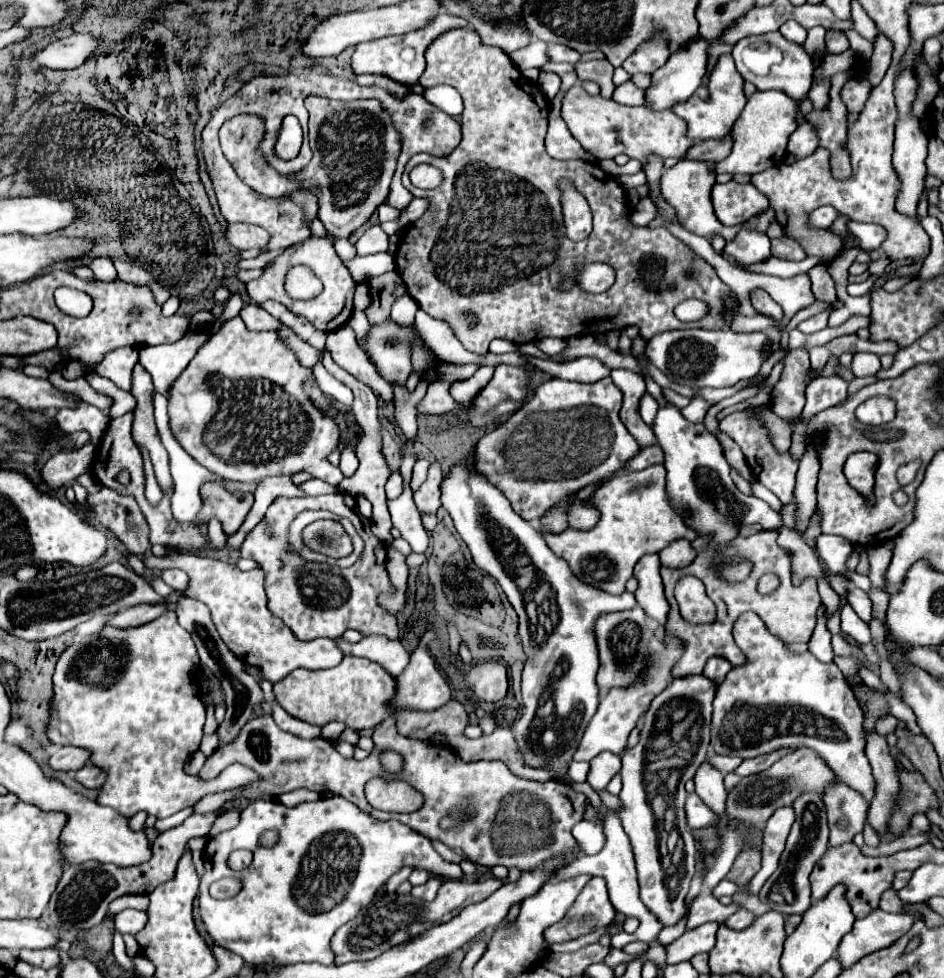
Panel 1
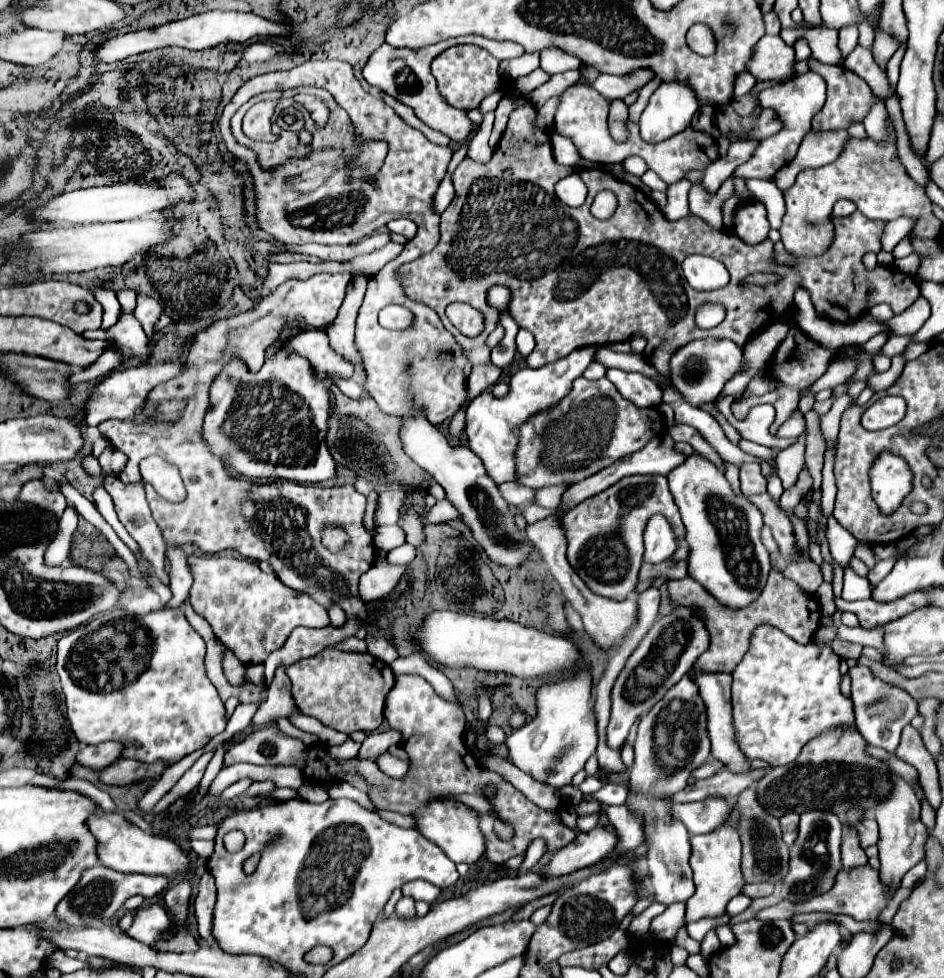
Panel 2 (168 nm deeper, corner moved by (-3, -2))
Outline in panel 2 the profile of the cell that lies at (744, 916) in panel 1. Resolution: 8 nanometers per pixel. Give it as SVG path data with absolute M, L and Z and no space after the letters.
M868 863L864 867L856 867L856 871L842 871L840 875L836 875L836 883L832 887L832 891L826 891L824 895L818 895L816 899L810 899L802 905L772 905L766 907L762 911L758 911L754 915L754 919L758 921L766 921L766 919L790 919L790 915L794 913L808 913L808 911L824 911L824 913L838 913L838 915L850 915L856 921L876 921L878 915L882 913L882 909L888 905L890 897L888 897L888 883L884 883L880 879L880 871L870 867Z

